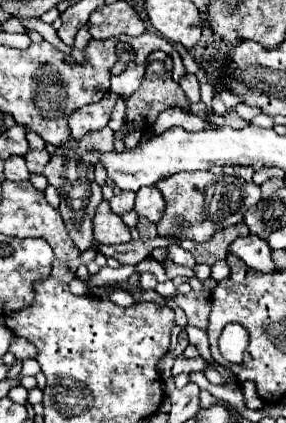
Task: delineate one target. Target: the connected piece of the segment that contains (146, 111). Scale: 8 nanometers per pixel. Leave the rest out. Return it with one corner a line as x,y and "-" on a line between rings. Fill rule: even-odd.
161,61
149,63
147,73
145,73
145,77
143,77
143,83
141,83
141,87
137,89
137,95
131,95
129,101
127,101
125,125
121,127
121,131
115,133
115,137
117,137
117,139
123,139
123,137
125,137
127,133
131,133
131,131
143,131
143,133
147,133
147,131
153,127
157,115
159,115
161,111
165,111
165,109
171,109
171,107
179,107
179,109
185,111
185,113
191,111
189,99
185,97
185,93
183,93
183,89
179,87
179,83
175,83
175,81
171,79
171,73
165,69
165,65
163,65

